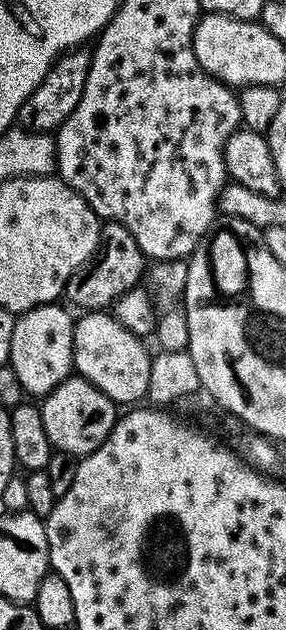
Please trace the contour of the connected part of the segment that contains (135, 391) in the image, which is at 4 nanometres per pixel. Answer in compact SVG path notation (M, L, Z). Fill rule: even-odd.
M87 311L74 322L74 372L96 386L115 405L137 405L146 400L148 378L152 375L152 352L142 344L145 344L143 337L128 331L109 311Z

